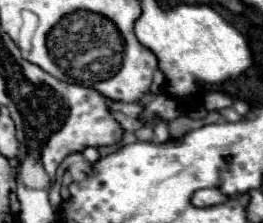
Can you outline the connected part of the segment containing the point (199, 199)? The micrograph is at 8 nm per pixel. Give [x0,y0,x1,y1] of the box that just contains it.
[193,189,227,207]

